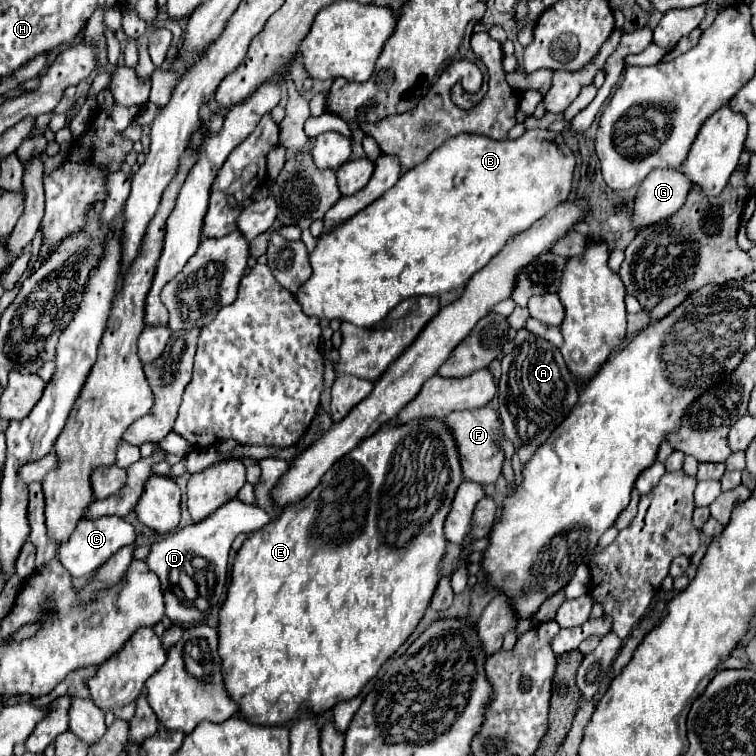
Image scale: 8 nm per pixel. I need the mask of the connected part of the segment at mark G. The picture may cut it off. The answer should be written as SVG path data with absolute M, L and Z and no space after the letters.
M654 169L642 181L634 205L634 225L646 227L676 213L692 189L690 179L680 169Z

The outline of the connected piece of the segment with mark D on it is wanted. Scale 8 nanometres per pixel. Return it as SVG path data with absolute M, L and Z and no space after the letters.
M238 497L218 507L204 521L186 525L164 539L156 541L146 559L148 567L158 575L166 597L166 615L176 623L198 623L224 599L228 579L228 553L238 533L262 529L270 515L258 505L248 505Z

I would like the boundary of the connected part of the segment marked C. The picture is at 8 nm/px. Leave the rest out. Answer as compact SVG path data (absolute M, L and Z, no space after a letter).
M102 517L102 519L82 519L70 539L60 547L58 559L68 569L74 579L92 575L102 563L106 563L120 547L134 543L134 527L122 517Z

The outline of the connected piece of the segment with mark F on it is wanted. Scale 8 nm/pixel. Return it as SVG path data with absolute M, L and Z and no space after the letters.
M486 405L480 409L472 409L472 411L454 411L446 417L446 425L450 425L450 429L458 441L464 477L470 481L476 481L480 485L496 483L496 479L502 473L502 463L504 463L504 451L500 447L500 441L502 441L500 415L492 407Z

